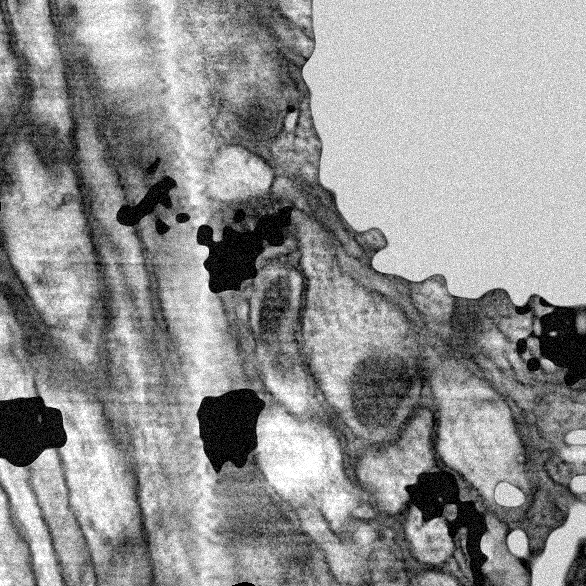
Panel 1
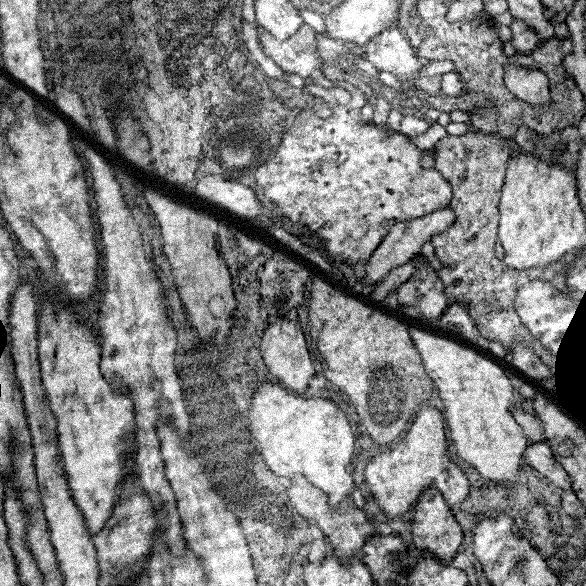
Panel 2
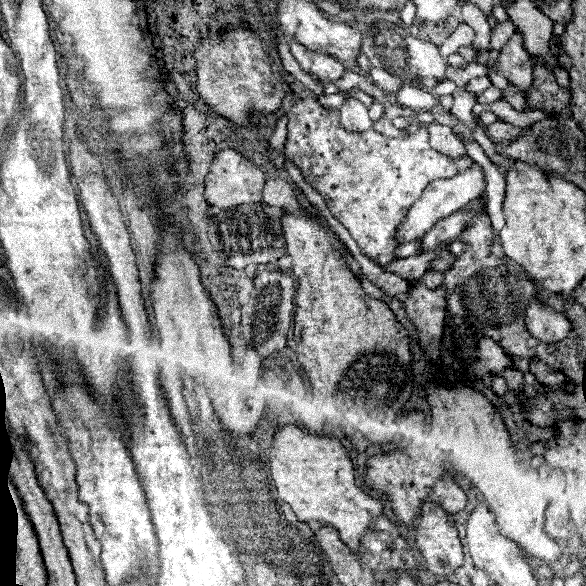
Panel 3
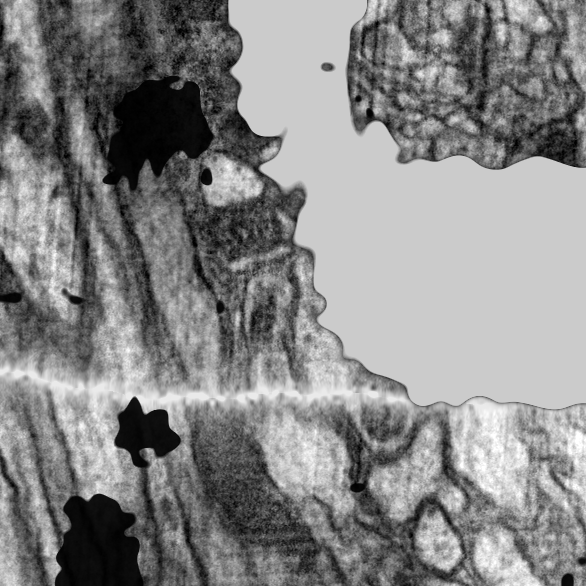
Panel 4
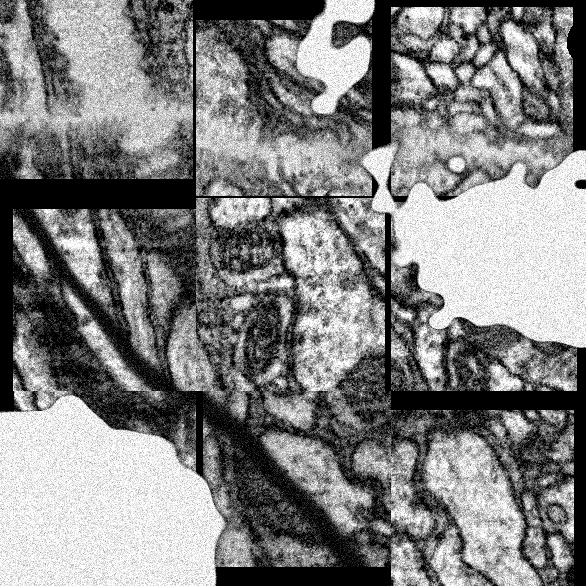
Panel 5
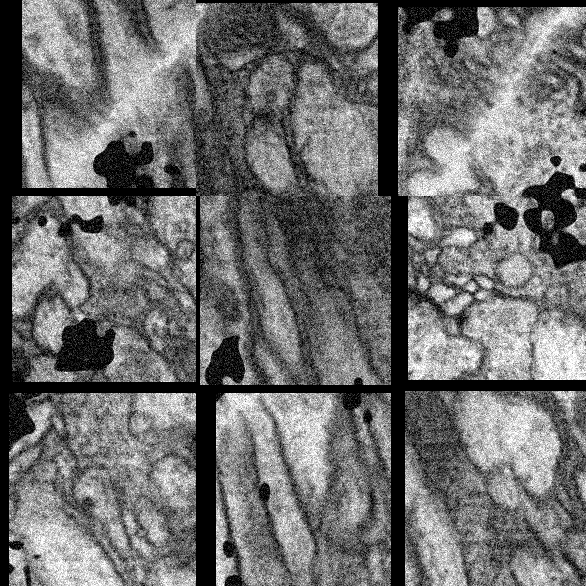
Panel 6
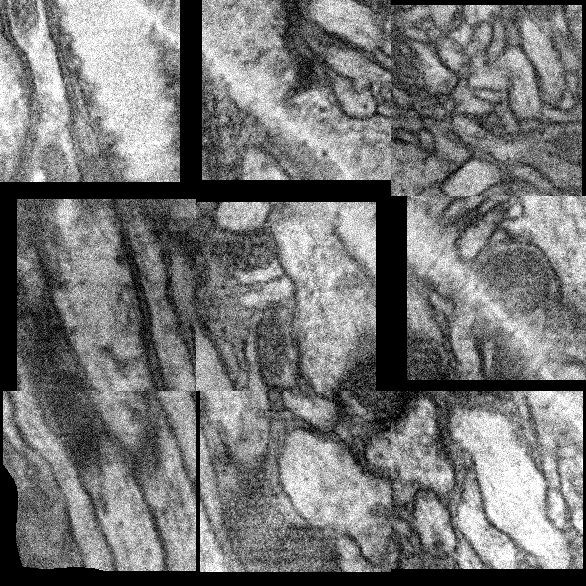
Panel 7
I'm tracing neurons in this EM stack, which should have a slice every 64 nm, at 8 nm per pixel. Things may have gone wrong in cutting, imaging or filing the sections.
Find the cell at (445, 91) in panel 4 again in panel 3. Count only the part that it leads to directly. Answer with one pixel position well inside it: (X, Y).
(464, 103)

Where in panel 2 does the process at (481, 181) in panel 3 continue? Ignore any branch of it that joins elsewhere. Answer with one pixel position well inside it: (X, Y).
(405, 243)

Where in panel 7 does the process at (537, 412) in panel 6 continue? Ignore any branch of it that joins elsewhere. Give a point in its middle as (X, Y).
(330, 488)

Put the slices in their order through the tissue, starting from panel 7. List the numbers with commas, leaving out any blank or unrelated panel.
7, 5, 3, 1, 4, 2, 6

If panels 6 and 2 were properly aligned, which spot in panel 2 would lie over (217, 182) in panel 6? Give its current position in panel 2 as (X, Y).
(229, 372)

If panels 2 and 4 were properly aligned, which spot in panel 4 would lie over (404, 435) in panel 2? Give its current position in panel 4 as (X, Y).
(403, 450)

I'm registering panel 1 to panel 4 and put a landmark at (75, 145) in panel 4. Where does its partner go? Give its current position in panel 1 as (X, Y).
(84, 152)

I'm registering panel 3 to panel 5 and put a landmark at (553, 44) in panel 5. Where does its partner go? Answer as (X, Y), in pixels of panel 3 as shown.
(568, 33)

